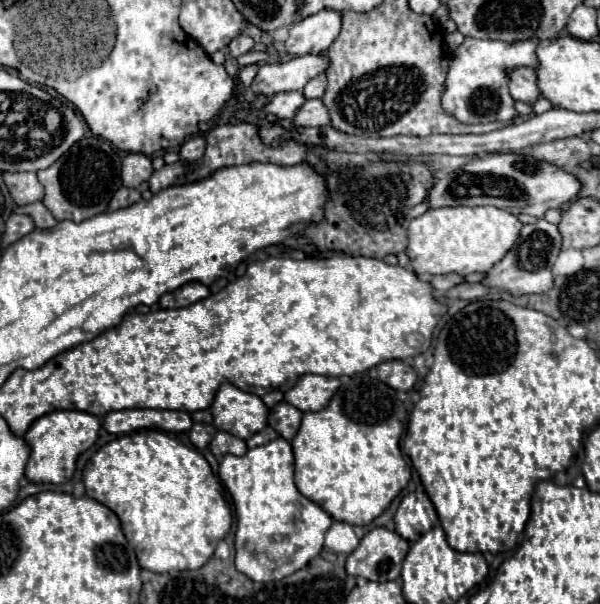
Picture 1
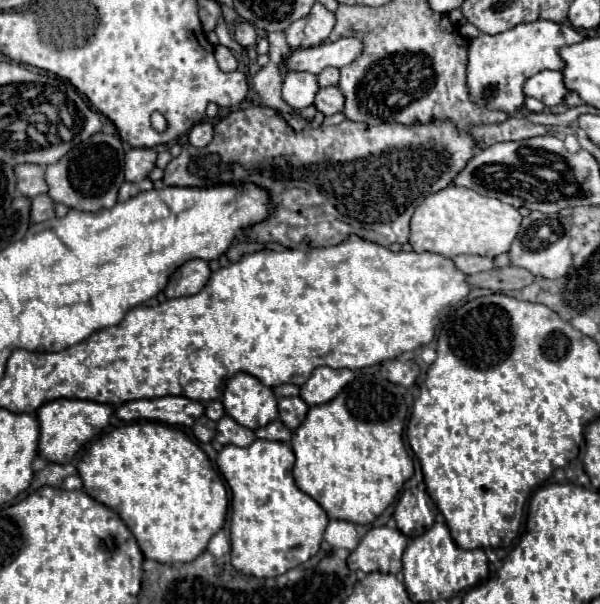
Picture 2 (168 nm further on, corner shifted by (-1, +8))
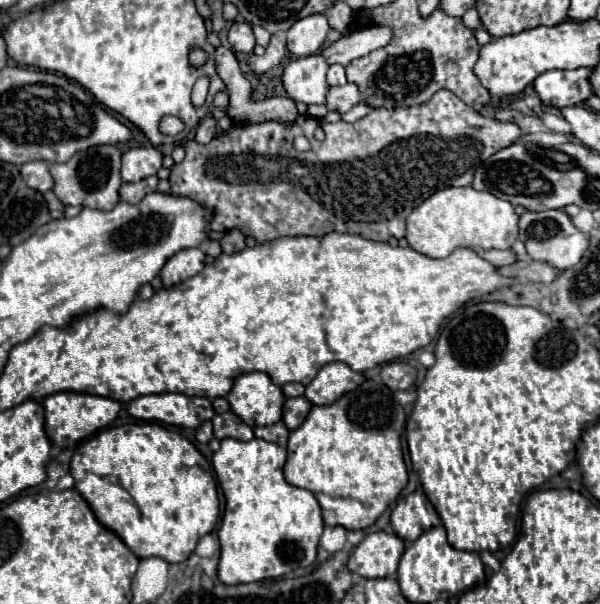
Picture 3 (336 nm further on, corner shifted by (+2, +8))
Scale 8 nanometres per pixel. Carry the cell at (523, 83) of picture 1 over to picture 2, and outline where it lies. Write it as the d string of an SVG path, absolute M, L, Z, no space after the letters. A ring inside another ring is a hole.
M542 70L524 84L524 96L532 96L544 102L546 106L560 104L566 92L568 90L564 88L562 72L554 72L554 70Z

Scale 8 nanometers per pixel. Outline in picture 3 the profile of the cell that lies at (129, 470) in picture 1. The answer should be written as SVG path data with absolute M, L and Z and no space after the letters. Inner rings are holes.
M147 422L147 424L123 424L123 426L111 426L111 428L105 428L101 432L97 432L93 438L85 440L79 444L79 448L75 450L73 458L71 458L71 476L75 480L75 490L87 500L89 508L95 512L95 518L99 520L99 524L103 524L107 530L115 532L125 544L127 548L137 556L137 558L149 558L149 556L159 556L167 562L183 562L187 560L193 550L195 550L195 544L199 542L201 536L209 534L215 524L217 524L217 518L219 518L219 498L217 498L217 484L211 476L211 468L209 468L209 462L201 456L201 452L187 440L183 438L181 434L177 432L171 432L167 430L165 426L161 424L155 424L155 422Z

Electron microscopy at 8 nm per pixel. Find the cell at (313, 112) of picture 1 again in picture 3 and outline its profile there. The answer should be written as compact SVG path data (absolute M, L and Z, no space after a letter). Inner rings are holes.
M345 84L345 86L331 88L329 94L327 94L327 108L337 110L341 114L351 110L359 102L361 102L361 94L359 94L357 84Z

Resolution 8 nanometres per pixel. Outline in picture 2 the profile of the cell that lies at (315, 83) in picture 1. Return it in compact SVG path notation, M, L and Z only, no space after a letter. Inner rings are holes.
M324 68L318 74L318 86L336 86L338 84L338 78L340 78L338 68Z

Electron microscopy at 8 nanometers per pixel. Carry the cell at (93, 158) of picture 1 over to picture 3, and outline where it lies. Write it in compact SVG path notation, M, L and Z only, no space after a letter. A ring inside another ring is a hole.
M93 146L85 152L77 152L69 162L51 164L55 178L55 196L69 206L87 206L97 210L111 210L119 202L121 186L121 152L115 146Z

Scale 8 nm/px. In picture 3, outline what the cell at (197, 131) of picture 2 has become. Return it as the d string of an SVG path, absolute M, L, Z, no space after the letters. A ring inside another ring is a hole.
M213 116L203 118L203 120L199 122L199 126L197 126L195 140L197 140L199 144L207 144L207 142L211 142L215 136L217 136L217 120L215 120Z

